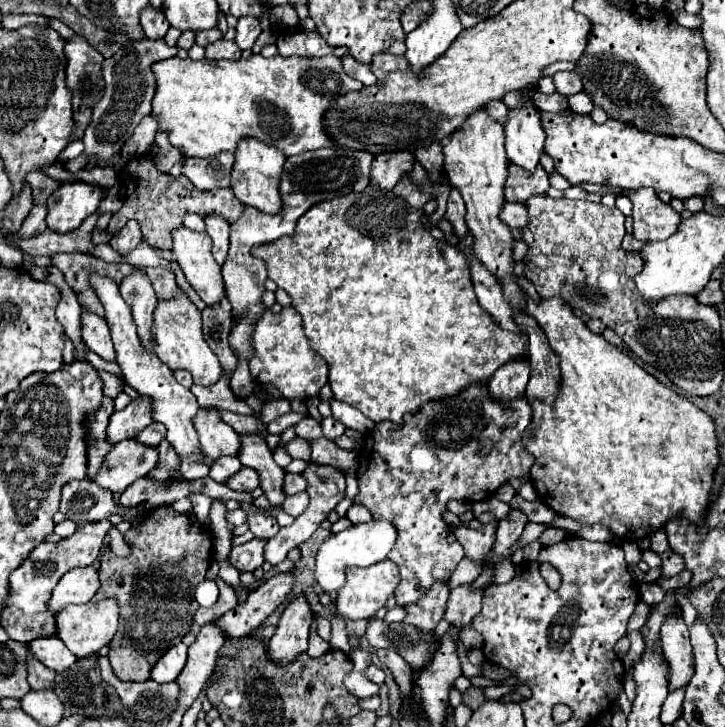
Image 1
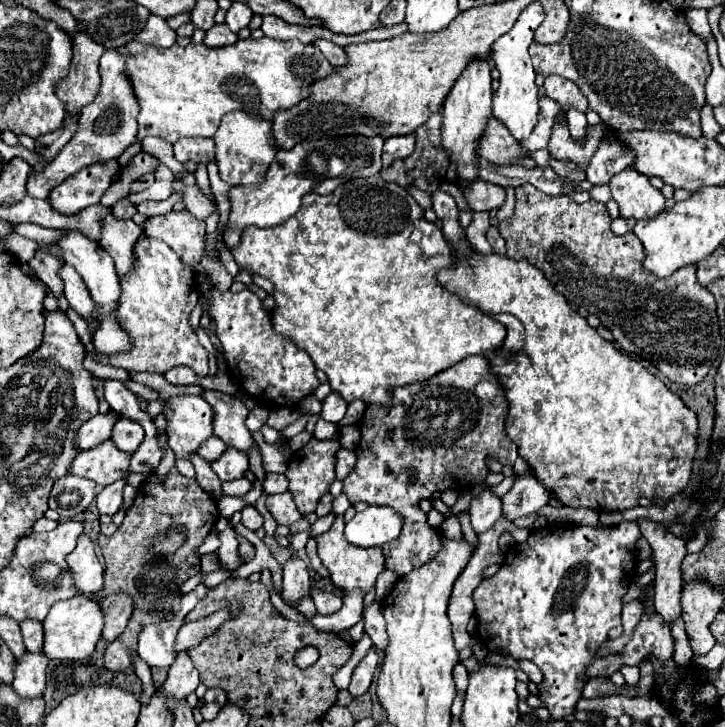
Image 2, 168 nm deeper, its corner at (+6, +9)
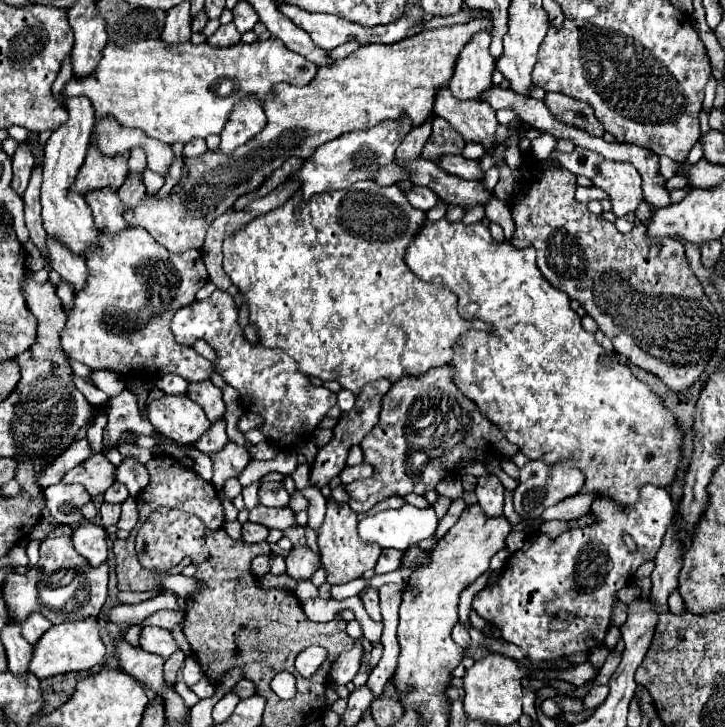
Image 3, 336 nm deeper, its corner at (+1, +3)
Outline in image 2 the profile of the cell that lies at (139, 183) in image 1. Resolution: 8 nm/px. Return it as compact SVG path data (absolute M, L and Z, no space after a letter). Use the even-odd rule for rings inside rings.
M172 193L168 199L164 201L142 201L140 205L136 205L138 213L146 215L146 217L156 217L156 215L164 215L164 213L170 213L174 203L176 201L182 201L182 197L178 193Z

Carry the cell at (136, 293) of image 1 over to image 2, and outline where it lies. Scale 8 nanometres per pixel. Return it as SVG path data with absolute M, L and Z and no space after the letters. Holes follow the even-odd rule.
M108 215L104 221L100 243L108 251L108 255L114 259L116 271L120 277L128 275L132 271L132 263L136 261L134 247L140 237L140 227L134 221L118 221L114 215Z

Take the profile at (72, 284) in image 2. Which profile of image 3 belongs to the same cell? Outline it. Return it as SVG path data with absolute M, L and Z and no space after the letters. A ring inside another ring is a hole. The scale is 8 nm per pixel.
M49 239L49 263L51 263L51 269L55 269L63 281L73 283L77 291L85 287L85 279L89 271L81 255L73 255L71 251L65 251L61 243L53 243L53 239Z

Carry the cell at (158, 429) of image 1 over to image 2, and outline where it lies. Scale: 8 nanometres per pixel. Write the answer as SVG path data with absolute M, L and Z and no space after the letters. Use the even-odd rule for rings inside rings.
M120 417L118 423L114 425L112 441L122 451L134 453L138 449L138 445L142 443L142 439L144 439L144 429L138 423L134 423L134 421L126 419L126 417Z

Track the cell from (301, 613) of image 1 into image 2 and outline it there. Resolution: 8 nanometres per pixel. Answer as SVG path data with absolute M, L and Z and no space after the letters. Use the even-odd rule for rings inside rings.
M290 559L284 565L284 581L282 581L282 599L288 607L296 607L302 597L310 593L310 573L304 561Z

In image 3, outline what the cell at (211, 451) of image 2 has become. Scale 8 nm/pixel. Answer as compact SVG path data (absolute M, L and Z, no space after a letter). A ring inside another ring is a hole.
M221 419L221 423L211 423L209 431L205 431L205 435L201 435L201 439L197 439L195 447L201 451L201 453L215 453L219 449L223 449L227 445L229 437L225 433L225 421Z

